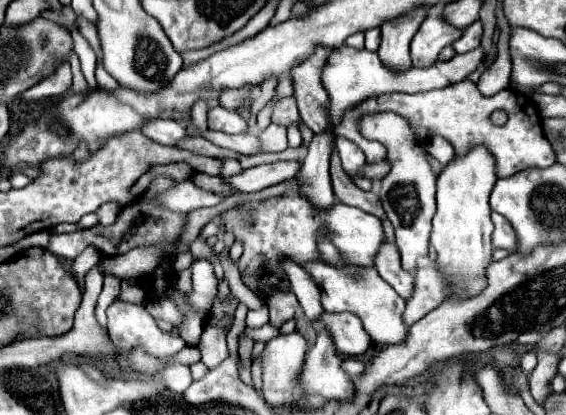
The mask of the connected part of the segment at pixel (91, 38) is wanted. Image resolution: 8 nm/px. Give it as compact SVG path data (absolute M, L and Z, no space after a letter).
M77 19L79 21L79 29L81 29L81 35L89 41L89 45L93 47L93 51L97 53L97 61L101 61L101 41L99 41L99 35L97 35L97 29L91 25L91 23L87 23L87 21L83 21L83 19Z

